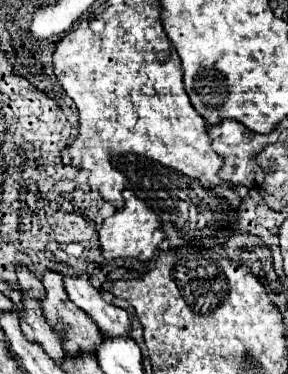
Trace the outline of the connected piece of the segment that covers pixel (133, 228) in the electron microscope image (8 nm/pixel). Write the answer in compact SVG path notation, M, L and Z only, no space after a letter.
M126 189L124 195L124 207L118 209L112 217L104 219L100 231L98 231L98 239L100 239L100 249L102 255L106 259L118 259L118 257L132 257L138 259L142 263L150 261L160 245L160 241L164 239L162 227L160 227L160 219L158 215L144 203L140 201L130 189Z

